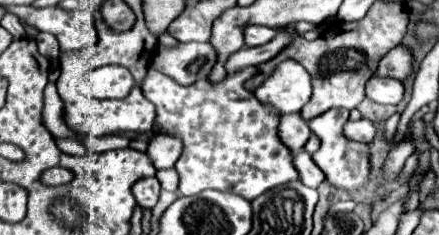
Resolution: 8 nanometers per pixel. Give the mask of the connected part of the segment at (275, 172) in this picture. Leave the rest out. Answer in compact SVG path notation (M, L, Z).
M249 66L227 75L221 83L201 79L193 85L183 86L173 83L167 75L149 69L141 89L145 91L145 97L155 103L157 119L155 129L143 133L143 137L151 141L161 133L181 139L183 153L175 165L181 195L197 195L205 189L217 189L253 201L277 185L299 179L291 151L277 139L279 115L269 111L269 107L261 107L255 95L243 87L243 83L257 72L257 66Z

